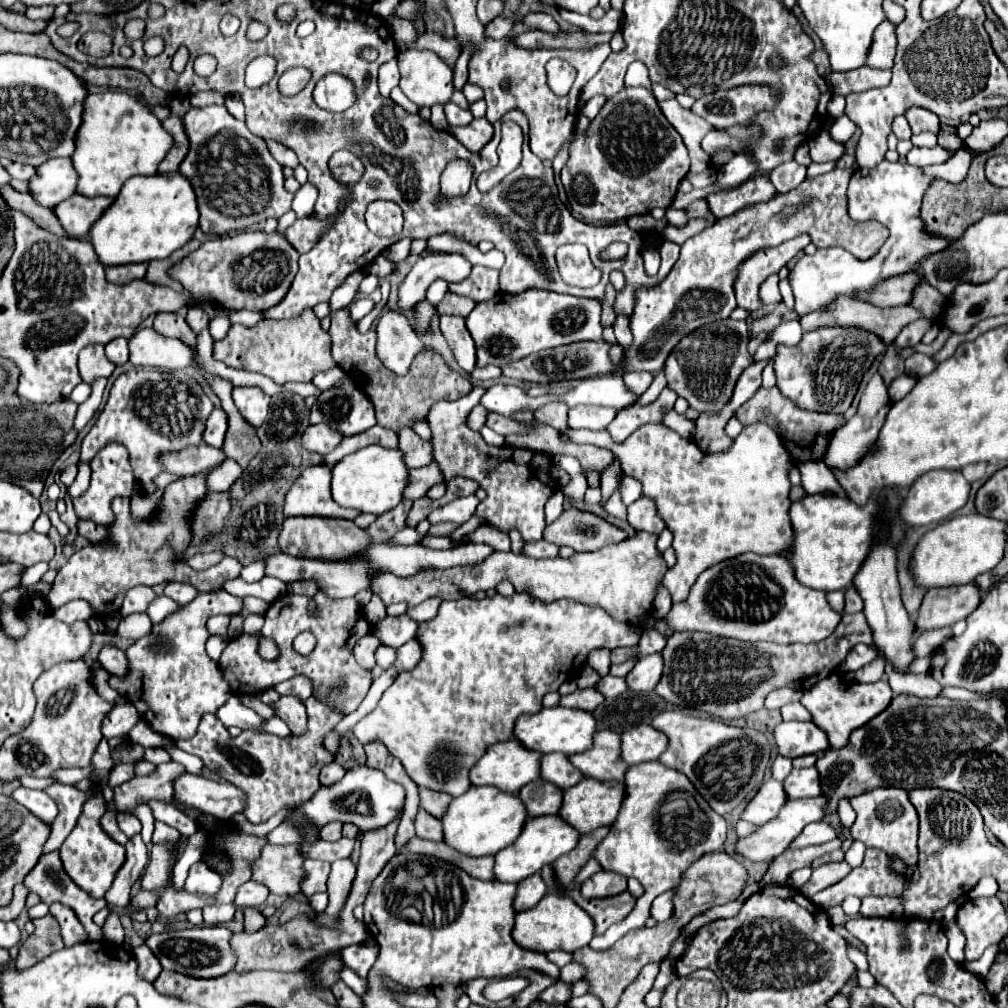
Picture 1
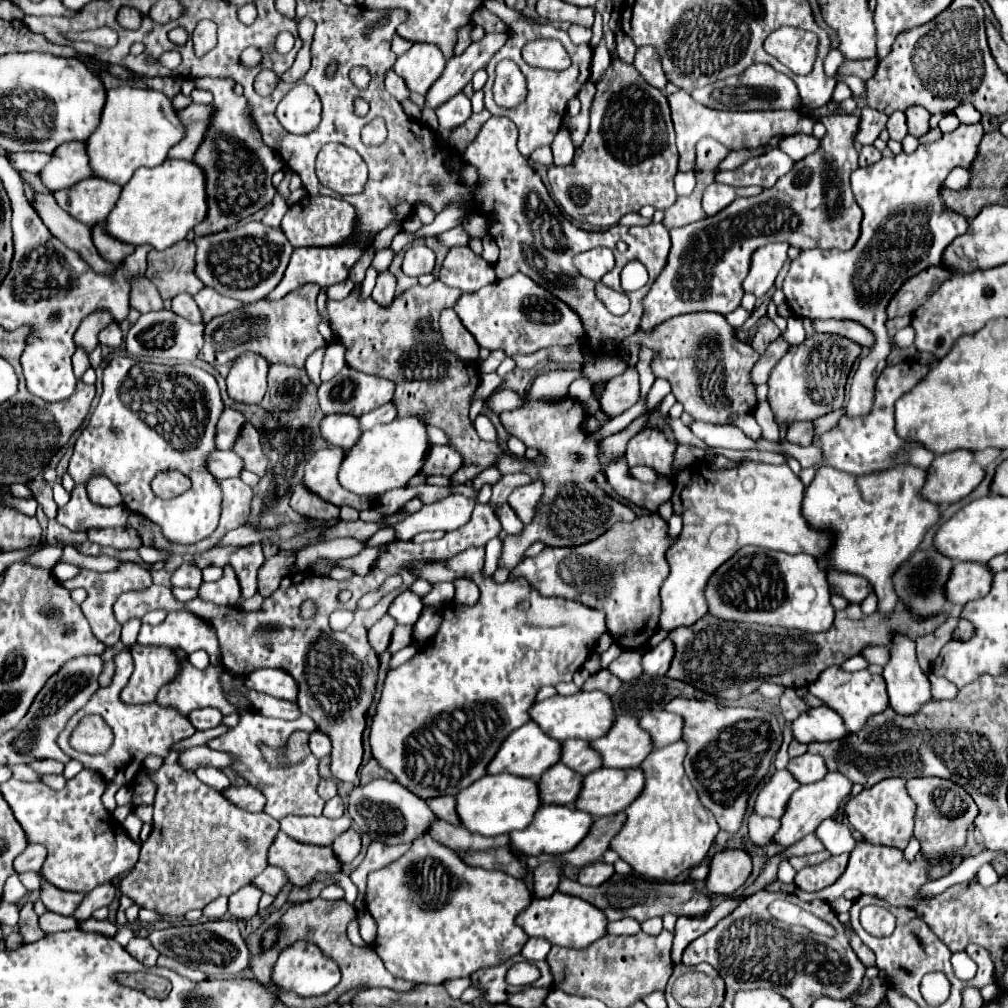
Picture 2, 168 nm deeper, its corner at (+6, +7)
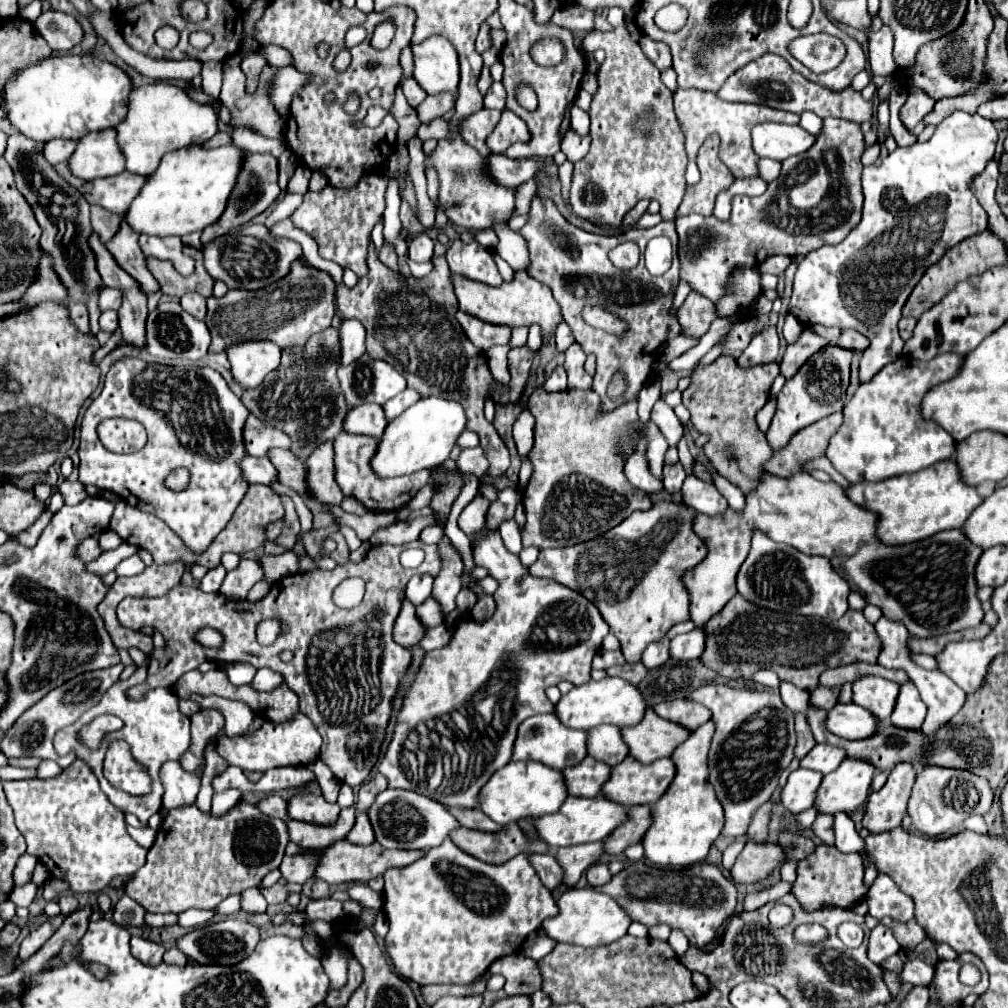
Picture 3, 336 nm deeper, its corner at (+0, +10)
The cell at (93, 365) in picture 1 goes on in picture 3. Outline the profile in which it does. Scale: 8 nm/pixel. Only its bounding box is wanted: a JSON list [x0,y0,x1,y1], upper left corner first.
[98,288,122,312]

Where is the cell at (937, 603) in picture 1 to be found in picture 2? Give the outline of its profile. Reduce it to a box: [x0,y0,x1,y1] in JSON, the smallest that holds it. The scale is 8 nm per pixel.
[946,563,992,605]

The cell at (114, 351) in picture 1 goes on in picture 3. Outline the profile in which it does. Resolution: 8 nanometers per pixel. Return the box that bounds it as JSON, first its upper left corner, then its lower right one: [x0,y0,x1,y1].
[100,312,118,332]

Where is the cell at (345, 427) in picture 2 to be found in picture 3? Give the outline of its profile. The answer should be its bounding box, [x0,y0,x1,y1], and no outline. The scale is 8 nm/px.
[342,404,384,438]

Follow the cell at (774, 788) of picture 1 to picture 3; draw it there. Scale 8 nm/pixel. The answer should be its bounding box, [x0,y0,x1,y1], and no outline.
[780,768,822,814]

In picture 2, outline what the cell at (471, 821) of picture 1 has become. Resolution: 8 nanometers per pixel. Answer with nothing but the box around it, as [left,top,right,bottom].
[456,773,542,837]

